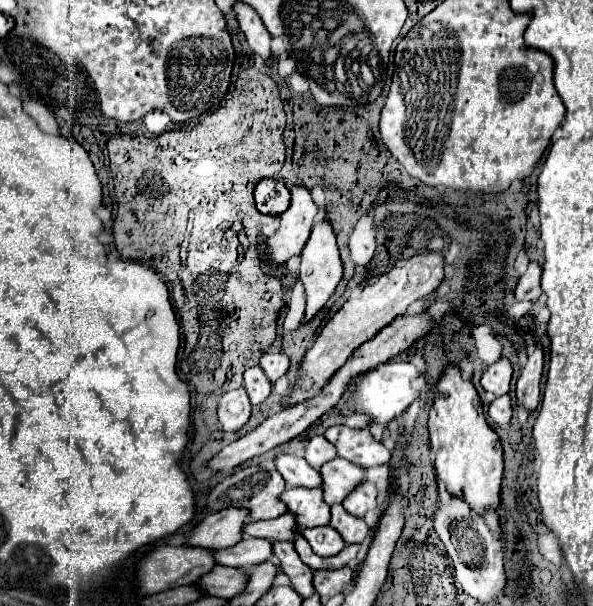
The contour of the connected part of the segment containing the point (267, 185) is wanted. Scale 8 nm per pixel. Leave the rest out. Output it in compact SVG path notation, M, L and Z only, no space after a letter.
M260 179L254 191L254 201L260 213L280 215L288 209L290 191L284 187L284 181L278 179Z

